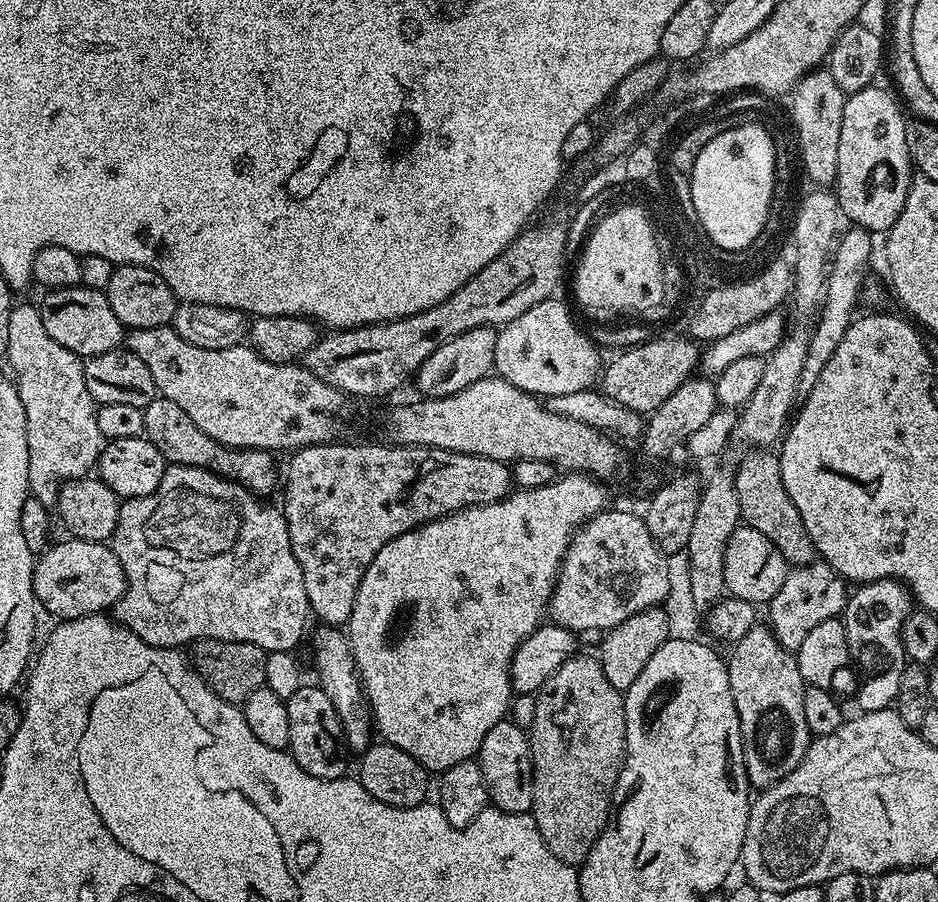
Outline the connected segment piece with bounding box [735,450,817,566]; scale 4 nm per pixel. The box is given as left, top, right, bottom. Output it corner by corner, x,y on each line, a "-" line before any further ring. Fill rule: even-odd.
748,450
745,453
740,464
735,465
741,521
747,527
758,530
758,534
770,538
788,565
813,563
817,559
816,548
812,545
810,534
806,534
798,506
790,502
790,494
786,494
786,486
782,486
779,455
772,450

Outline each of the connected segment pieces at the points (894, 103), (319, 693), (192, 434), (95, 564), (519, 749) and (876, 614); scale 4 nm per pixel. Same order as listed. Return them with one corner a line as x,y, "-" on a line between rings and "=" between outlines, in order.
878,87
858,90
846,99
839,135
834,195
845,221
852,220
848,222
873,234
886,234
894,222
898,222
902,206
906,206
914,165
910,151
910,128
904,125
905,113
901,101
891,91
888,93
=
301,683
294,694
286,701
288,706
288,717
290,718
290,742
287,751
293,760
306,770
314,778
323,780
339,780
345,775
348,768
348,756
350,749
344,743
344,727
338,718
338,712
334,710
334,702
319,683
=
158,398
143,408
144,410
144,436
164,455
168,464
185,464
209,468
217,472
226,480
234,480
250,492
255,492
257,497
264,498
267,492
277,491
278,476
276,480
276,460
273,453
265,452
262,448
228,448
219,444
210,434
202,434
194,421
188,417
182,406
169,400
=
67,539
45,548
35,561
32,593
36,595
37,605
57,616
55,619
60,622
107,613
122,599
128,585
122,562
118,562
107,543
=
505,718
498,726
490,729
490,734
482,738
478,753
478,763
482,778
486,782
488,799
498,810
503,812
532,811
532,746
530,736
523,728
=
875,580
859,585
848,597
842,613
848,659
860,675
860,689
856,692
857,709
873,712
889,707
898,694
898,678
906,663
902,646
902,626
914,601
907,588
898,580

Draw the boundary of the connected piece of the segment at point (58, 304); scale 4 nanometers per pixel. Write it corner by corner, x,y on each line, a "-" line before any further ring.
83,286
53,288
43,295
44,301
38,304
42,326
46,326
46,334
50,334
58,346
66,346
66,350
81,358
106,354
121,347
126,336
125,326
118,322
118,314
114,314
107,295
101,289

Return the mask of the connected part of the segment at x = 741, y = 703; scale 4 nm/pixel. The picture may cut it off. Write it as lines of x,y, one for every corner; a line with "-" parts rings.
757,626
742,634
742,638
731,645
726,663
730,674
730,694
734,694
734,706
738,710
738,722
744,747
744,765
749,785
763,790
778,783
802,762
810,743
810,733
806,726
806,714
802,707
805,682
798,670
798,662
793,653
786,651
774,638
771,628

